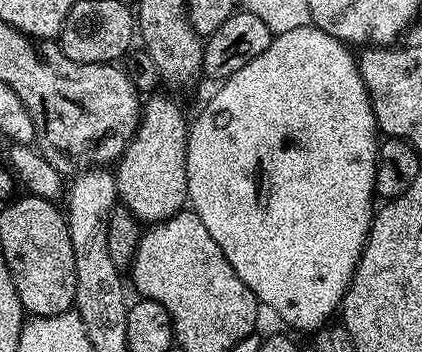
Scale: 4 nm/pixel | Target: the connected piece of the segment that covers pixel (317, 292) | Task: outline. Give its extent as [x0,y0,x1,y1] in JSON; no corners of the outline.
[187,25,377,330]

